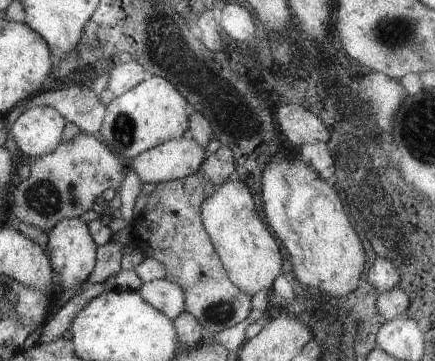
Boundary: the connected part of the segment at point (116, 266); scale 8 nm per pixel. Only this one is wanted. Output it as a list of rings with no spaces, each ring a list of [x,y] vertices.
[[[110,240],[106,245],[97,246],[96,265],[83,288],[102,283],[121,269],[123,243]]]

